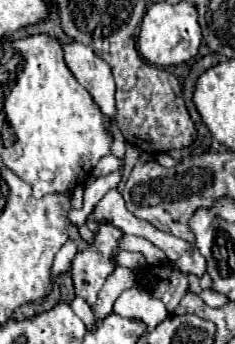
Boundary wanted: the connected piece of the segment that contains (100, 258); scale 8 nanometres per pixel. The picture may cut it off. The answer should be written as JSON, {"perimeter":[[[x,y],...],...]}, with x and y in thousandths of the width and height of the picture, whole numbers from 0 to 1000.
{"perimeter":[[[447,648],[421,654],[421,672],[404,677],[396,712],[379,712],[370,730],[328,735],[302,765],[319,852],[362,869],[379,892],[404,887],[413,858],[455,811],[455,799],[489,782],[472,747],[498,730],[498,701],[523,683],[515,666]]]}

